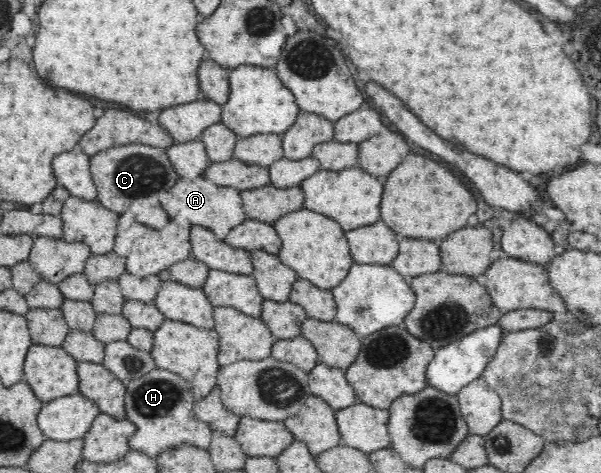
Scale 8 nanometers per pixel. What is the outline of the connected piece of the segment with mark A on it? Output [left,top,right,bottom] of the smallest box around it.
[158,177,247,240]

